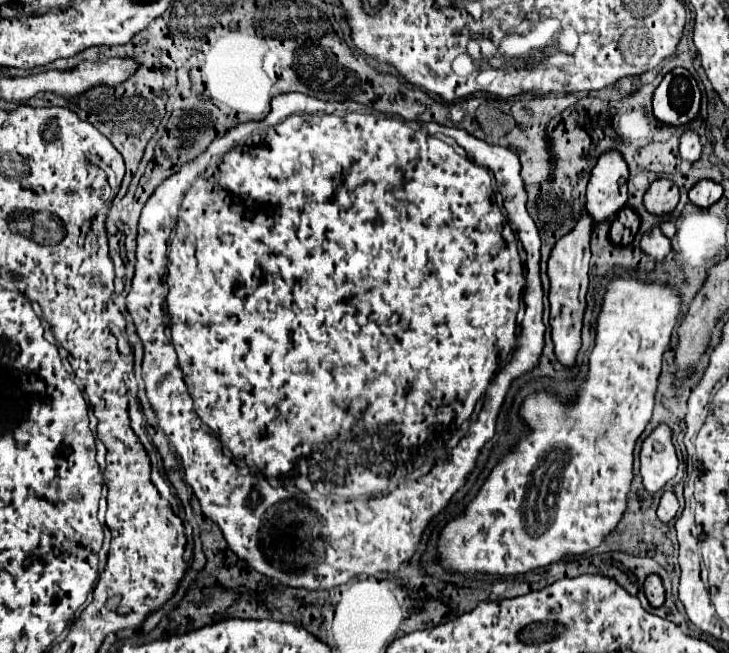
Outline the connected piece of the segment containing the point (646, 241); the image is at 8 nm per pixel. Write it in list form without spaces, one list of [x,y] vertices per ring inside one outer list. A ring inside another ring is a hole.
[[[654,226],[650,232],[646,232],[640,240],[640,248],[642,252],[648,256],[648,258],[654,258],[654,262],[662,262],[670,252],[672,252],[672,246],[670,246],[670,240],[666,236],[662,236],[660,228]]]

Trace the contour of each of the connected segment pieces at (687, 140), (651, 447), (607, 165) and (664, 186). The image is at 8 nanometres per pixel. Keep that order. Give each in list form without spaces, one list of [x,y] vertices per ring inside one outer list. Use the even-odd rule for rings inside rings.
[[[684,132],[680,138],[680,156],[684,160],[688,160],[690,164],[700,160],[700,152],[702,152],[702,144],[696,132]]]
[[[658,424],[642,442],[640,472],[648,492],[658,492],[676,476],[678,456],[672,444],[672,428]]]
[[[612,150],[600,156],[588,182],[586,200],[586,212],[592,218],[594,226],[612,220],[626,206],[626,182],[628,166],[626,162],[622,162],[620,152]]]
[[[656,180],[644,194],[644,208],[654,216],[670,214],[678,204],[680,192],[670,180]]]

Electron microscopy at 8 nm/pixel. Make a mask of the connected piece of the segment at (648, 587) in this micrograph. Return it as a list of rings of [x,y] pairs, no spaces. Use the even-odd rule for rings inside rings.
[[[648,576],[644,582],[644,594],[650,600],[652,606],[662,606],[664,604],[664,588],[658,576]]]

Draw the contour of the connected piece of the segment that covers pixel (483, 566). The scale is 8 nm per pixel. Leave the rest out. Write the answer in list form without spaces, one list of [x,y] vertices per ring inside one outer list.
[[[636,280],[610,282],[598,316],[596,346],[590,354],[588,378],[580,386],[578,402],[566,406],[546,392],[524,400],[520,416],[526,420],[530,434],[490,472],[486,484],[464,514],[450,520],[440,532],[438,550],[446,568],[468,576],[478,572],[502,576],[522,574],[558,562],[568,554],[590,552],[616,528],[624,514],[626,494],[632,482],[634,444],[652,416],[662,354],[668,348],[678,312],[680,300],[676,290]]]

